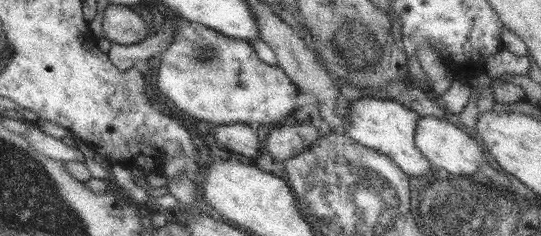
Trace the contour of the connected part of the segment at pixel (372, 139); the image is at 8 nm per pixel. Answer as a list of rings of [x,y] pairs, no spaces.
[[[362,97],[348,104],[348,118],[341,127],[341,132],[358,143],[382,154],[387,154],[409,176],[426,176],[432,170],[432,161],[416,147],[416,120],[420,115],[399,102]]]

